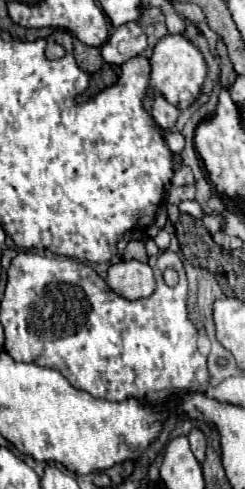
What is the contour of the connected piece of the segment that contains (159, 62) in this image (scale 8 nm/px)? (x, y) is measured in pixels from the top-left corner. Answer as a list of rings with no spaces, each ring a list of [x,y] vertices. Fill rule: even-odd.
[[[167,34],[165,38],[161,38],[155,44],[149,62],[151,62],[151,78],[149,78],[147,94],[143,98],[145,110],[151,110],[151,98],[155,98],[155,94],[167,98],[167,102],[177,106],[179,110],[185,110],[187,106],[191,106],[195,102],[195,98],[199,96],[201,86],[205,82],[207,68],[205,68],[205,60],[201,56],[201,52],[185,36]]]

